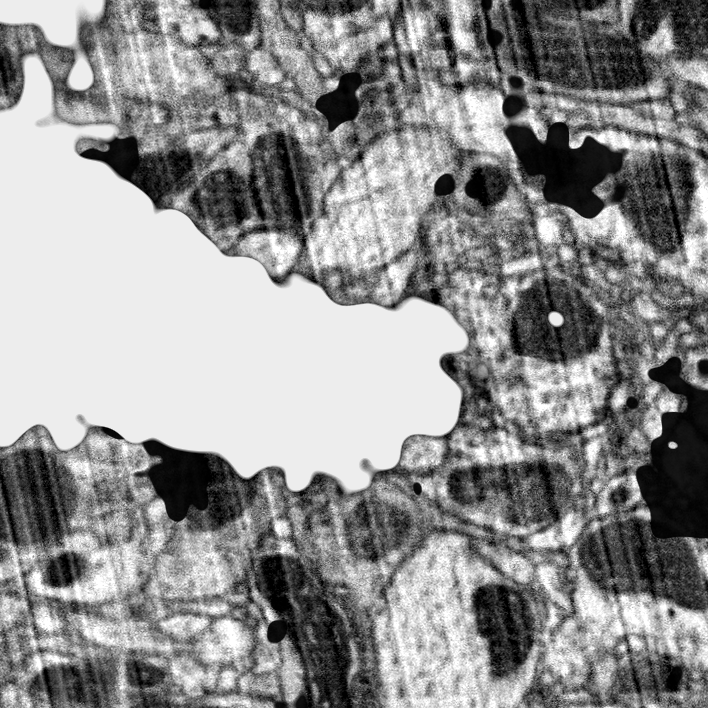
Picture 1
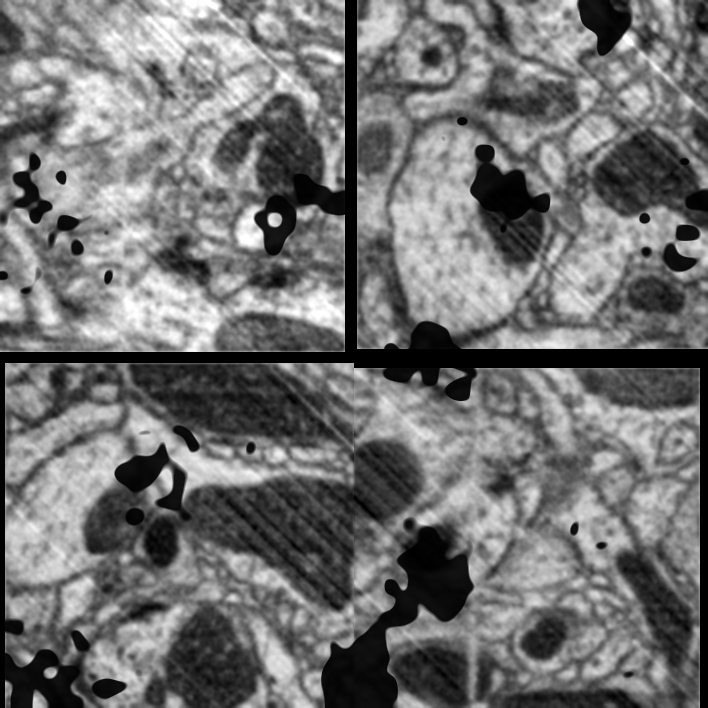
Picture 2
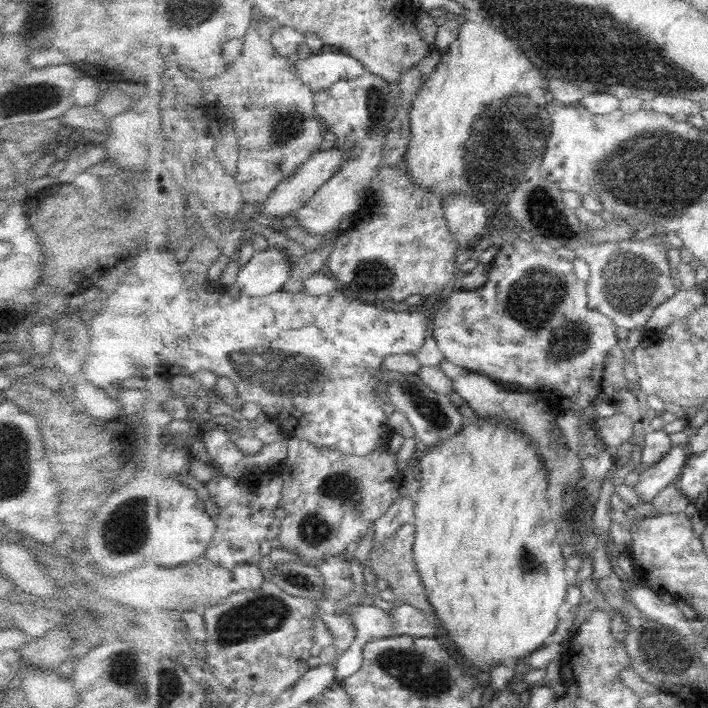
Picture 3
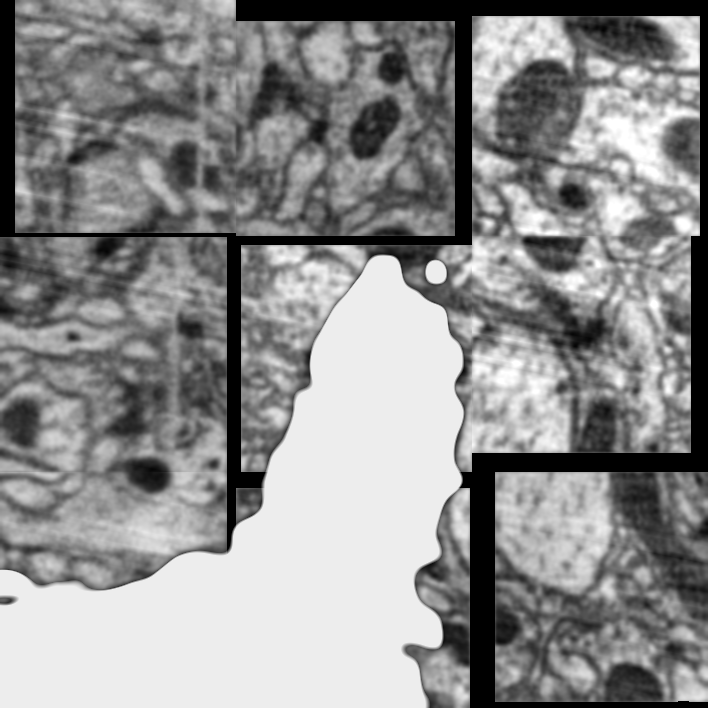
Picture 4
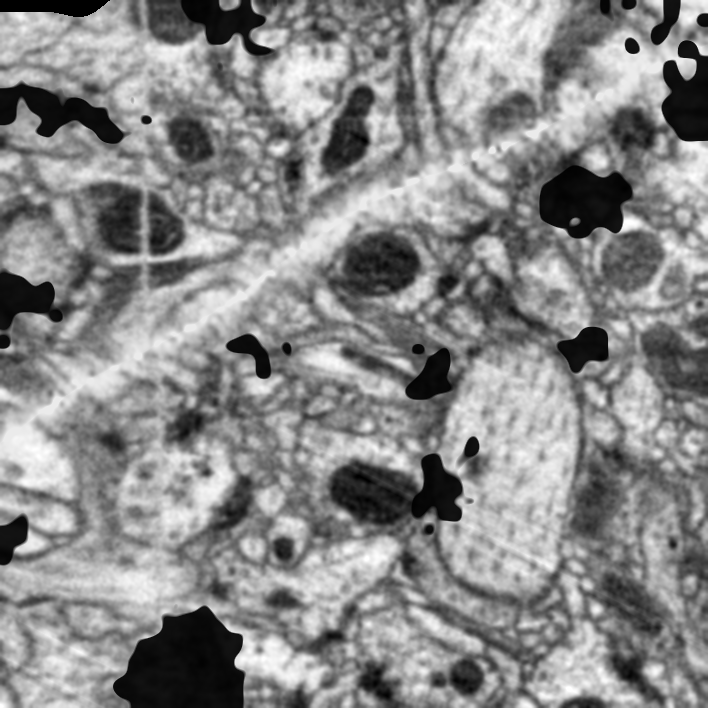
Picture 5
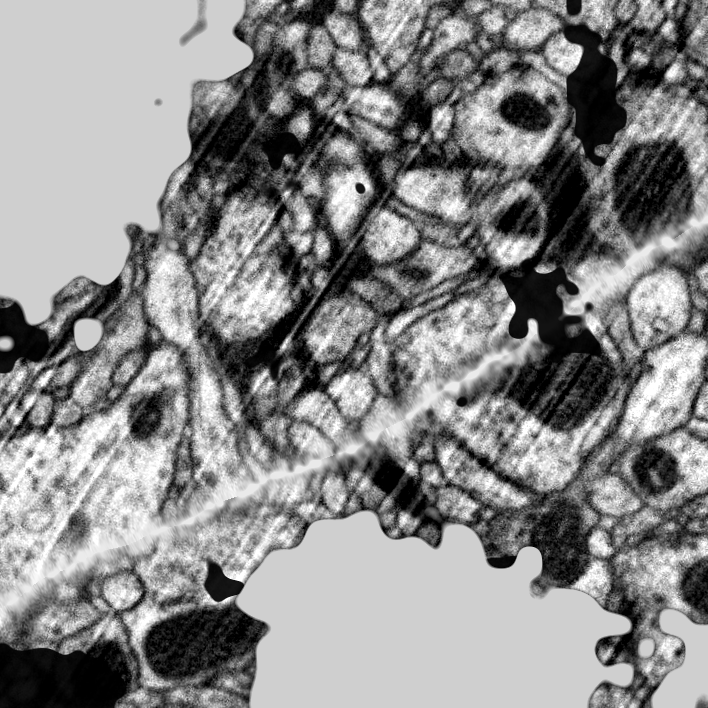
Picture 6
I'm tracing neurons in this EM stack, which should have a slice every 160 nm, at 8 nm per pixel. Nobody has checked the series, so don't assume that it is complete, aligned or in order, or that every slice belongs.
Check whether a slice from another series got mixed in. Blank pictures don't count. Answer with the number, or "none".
6

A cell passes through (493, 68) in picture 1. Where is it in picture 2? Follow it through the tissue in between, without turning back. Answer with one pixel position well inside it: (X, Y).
(25, 451)

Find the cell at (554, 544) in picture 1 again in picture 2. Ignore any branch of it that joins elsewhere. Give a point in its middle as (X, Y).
(599, 127)

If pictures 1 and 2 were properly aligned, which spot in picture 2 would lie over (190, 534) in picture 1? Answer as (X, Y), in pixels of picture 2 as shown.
(543, 518)

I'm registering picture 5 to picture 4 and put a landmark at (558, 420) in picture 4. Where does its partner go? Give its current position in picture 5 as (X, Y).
(553, 474)

